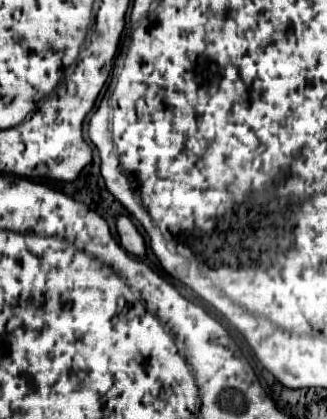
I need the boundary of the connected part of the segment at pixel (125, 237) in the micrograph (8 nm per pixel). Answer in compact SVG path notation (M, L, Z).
M127 216L117 218L117 232L119 232L121 246L129 254L133 254L137 258L145 256L145 240L143 240L143 236L137 232L137 228L133 226L133 222Z

